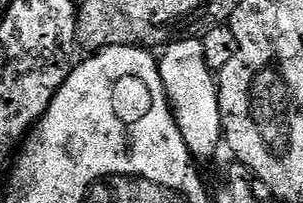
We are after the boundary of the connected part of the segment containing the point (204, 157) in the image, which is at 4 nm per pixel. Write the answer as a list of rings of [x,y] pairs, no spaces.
[[[187,37],[184,41],[175,41],[163,49],[163,54],[158,54],[159,74],[163,90],[167,96],[167,104],[171,106],[171,115],[175,118],[175,127],[179,130],[179,138],[183,147],[196,162],[207,161],[223,141],[223,120],[219,114],[219,87],[216,74],[205,63],[205,51],[202,40]]]

